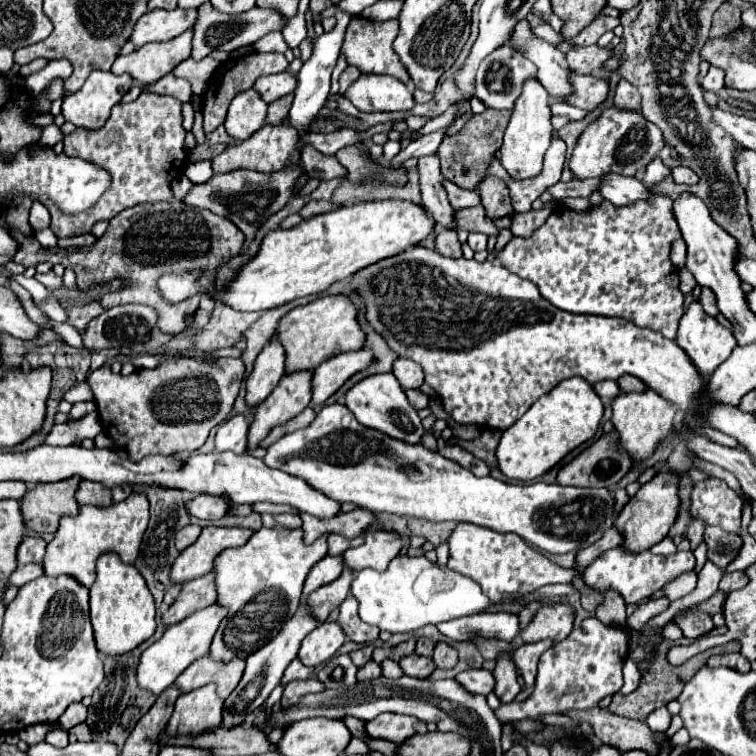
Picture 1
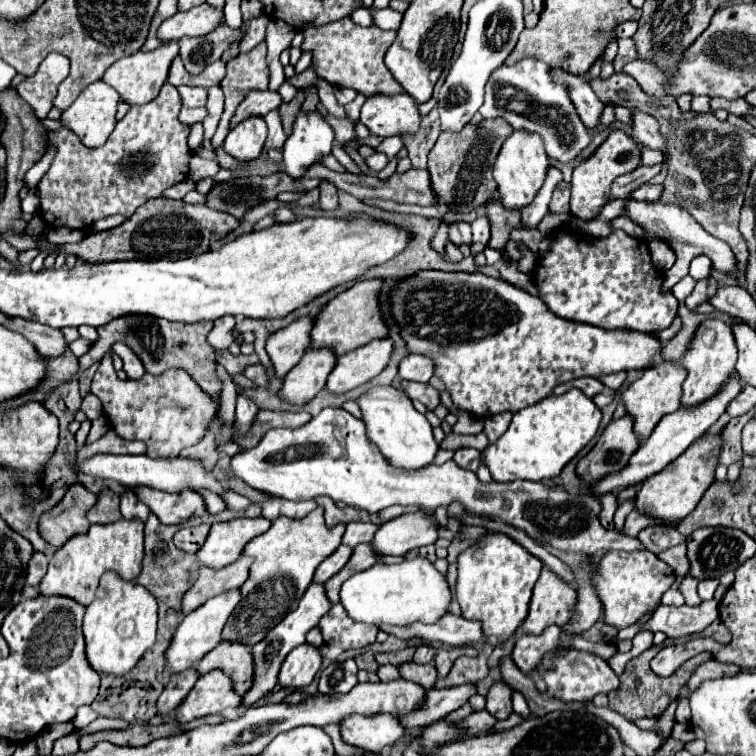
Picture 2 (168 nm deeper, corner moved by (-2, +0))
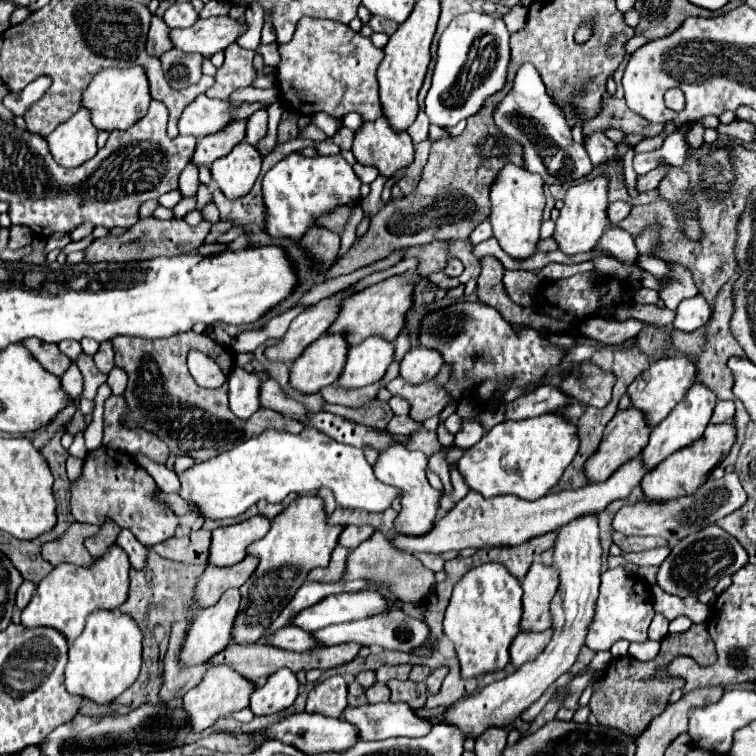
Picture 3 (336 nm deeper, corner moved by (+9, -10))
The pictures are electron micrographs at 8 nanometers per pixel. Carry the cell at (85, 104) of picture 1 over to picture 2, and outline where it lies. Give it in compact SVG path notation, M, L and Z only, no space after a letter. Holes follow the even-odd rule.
M97 80L61 114L61 124L75 132L87 148L103 146L115 128L117 104L119 94L115 94L103 80Z

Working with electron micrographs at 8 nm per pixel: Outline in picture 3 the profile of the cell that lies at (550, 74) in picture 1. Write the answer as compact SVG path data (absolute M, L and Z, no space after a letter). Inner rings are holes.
M594 132L592 136L586 136L584 148L586 148L594 166L598 166L598 164L606 162L608 158L616 156L616 144L610 138L606 138L602 132Z

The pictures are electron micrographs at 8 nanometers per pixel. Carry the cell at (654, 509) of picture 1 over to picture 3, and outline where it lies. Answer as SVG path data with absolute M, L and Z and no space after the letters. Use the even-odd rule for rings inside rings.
M732 422L708 424L704 436L696 440L696 444L688 444L688 448L680 448L680 452L674 452L672 456L668 456L668 460L660 462L652 472L648 472L642 478L642 492L646 500L664 502L664 500L674 500L696 492L696 488L700 488L708 480L710 472L720 462L720 456L726 456L730 452L734 438L736 438L736 430Z

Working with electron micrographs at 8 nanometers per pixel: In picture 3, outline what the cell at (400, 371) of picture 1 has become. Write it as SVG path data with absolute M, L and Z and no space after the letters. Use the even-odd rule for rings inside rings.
M416 346L400 362L400 376L408 384L422 384L432 380L440 372L440 366L442 356L436 350Z

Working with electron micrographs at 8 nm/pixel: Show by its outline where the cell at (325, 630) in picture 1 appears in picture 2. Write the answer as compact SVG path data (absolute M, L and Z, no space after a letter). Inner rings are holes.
M301 644L291 654L287 654L279 676L277 684L281 688L291 688L291 690L303 690L313 682L313 676L321 668L321 654L319 648L313 648L309 644Z

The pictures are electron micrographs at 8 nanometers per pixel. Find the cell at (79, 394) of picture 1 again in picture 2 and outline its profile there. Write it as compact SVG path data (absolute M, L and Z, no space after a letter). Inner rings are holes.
M87 394L87 396L83 398L81 410L87 414L87 418L89 418L89 420L95 420L95 418L103 416L103 406L101 406L101 400L99 400L95 394Z

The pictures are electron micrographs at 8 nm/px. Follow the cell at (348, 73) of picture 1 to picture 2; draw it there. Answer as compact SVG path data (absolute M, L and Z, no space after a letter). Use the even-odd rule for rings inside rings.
M357 94L357 98L355 98L353 102L345 104L345 114L347 114L347 118L349 118L349 120L353 120L353 122L357 122L357 120L359 120L359 110L361 110L363 102L365 102L363 94Z

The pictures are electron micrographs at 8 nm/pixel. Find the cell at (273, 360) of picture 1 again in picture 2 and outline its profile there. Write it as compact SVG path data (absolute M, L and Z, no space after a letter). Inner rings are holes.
M311 316L297 318L267 338L267 354L275 366L275 376L283 378L307 352L311 346L313 322Z

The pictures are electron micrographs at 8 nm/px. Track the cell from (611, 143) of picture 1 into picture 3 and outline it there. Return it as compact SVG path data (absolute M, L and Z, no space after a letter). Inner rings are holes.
M602 174L592 180L584 180L570 186L564 196L564 206L556 220L554 232L554 240L558 242L560 250L566 254L576 254L576 252L590 252L592 248L596 248L600 236L610 226L606 212L608 212L608 176Z

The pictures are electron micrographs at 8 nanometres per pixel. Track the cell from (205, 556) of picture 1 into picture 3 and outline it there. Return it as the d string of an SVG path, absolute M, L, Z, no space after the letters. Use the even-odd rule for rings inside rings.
M254 516L226 528L216 528L212 532L208 566L234 566L236 562L244 560L246 548L264 538L268 530L270 522L264 516Z

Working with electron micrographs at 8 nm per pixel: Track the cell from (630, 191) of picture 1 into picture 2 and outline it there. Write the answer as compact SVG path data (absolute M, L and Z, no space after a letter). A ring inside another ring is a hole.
M627 200L627 216L645 230L647 240L663 240L663 242L667 242L667 244L671 246L671 250L677 254L677 262L673 264L671 270L665 272L665 280L663 280L665 288L671 288L671 286L677 284L683 276L687 276L689 262L691 262L695 256L701 256L701 254L705 254L707 258L711 258L713 266L715 266L719 272L723 272L723 274L737 270L737 262L735 262L735 256L731 254L731 248L729 248L723 240L717 240L717 238L713 238L711 234L707 234L707 232L691 218L691 214L687 214L687 210L683 210L681 206L661 204L661 202Z

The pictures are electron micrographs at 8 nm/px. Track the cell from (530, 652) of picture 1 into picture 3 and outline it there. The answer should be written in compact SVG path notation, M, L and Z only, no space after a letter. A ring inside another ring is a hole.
M552 630L520 632L510 646L512 666L520 668L520 664L526 664L526 662L534 660L544 650L544 646L550 642L550 636L552 636Z

